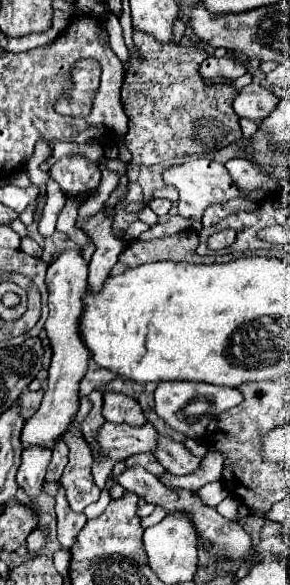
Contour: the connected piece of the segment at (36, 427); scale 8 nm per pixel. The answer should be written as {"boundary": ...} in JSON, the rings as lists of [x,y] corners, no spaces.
{"boundary":[[[81,248],[63,250],[47,270],[47,288],[49,288],[49,318],[45,322],[49,346],[53,350],[49,378],[47,378],[47,392],[45,398],[35,412],[33,418],[25,420],[21,430],[23,448],[43,446],[53,448],[55,442],[69,430],[77,410],[79,410],[79,382],[85,378],[89,350],[83,346],[79,338],[79,314],[81,314],[81,298],[87,290],[87,268],[89,262],[83,258]]]}

